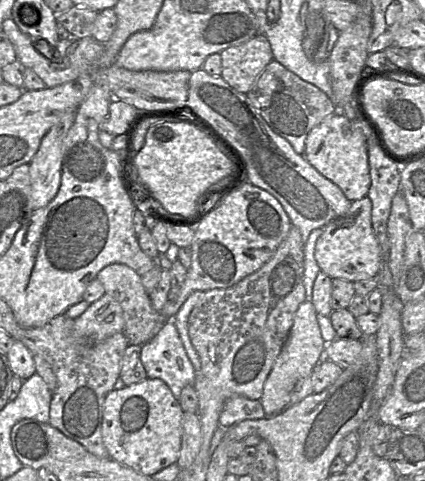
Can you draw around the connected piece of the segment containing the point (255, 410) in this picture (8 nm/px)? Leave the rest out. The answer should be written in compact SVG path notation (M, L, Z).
M243 396L229 398L219 417L219 425L229 428L244 420L257 420L266 417L260 400L251 400Z

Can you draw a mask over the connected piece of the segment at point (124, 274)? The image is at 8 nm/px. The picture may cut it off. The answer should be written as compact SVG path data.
M113 263L104 267L97 275L105 289L106 294L113 296L123 309L125 319L124 335L129 345L142 346L152 340L163 328L166 320L151 304L141 276L125 264Z

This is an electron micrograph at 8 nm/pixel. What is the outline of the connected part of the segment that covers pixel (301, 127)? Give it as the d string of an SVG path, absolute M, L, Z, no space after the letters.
M275 59L265 67L246 95L270 128L285 138L300 155L304 155L308 133L336 112L335 104L326 93L302 80Z

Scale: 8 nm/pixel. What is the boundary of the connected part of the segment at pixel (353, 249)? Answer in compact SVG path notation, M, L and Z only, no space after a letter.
M368 196L351 202L348 211L322 227L314 256L321 271L332 279L351 282L376 277L380 269L380 248L371 224L372 202Z

